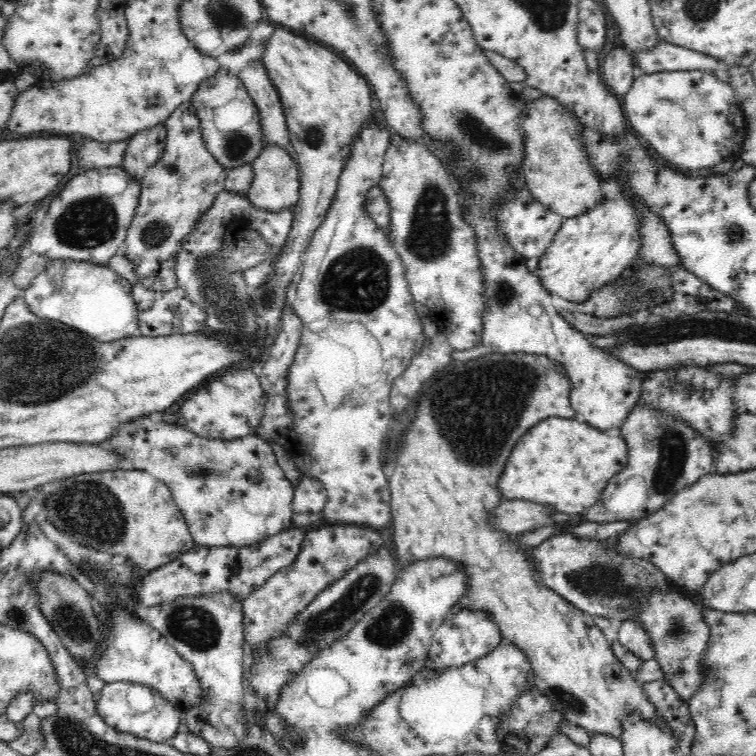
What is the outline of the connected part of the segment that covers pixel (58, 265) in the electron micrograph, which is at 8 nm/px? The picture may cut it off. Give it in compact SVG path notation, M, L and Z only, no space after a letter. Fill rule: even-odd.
M58 258L50 259L46 269L32 280L22 295L29 309L38 318L62 322L99 342L115 342L141 335L132 287L128 280L118 276L106 265ZM94 290L98 290L98 298L92 296Z

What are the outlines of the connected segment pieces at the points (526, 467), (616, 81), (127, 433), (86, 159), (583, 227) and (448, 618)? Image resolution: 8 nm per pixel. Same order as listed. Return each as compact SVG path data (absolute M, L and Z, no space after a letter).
M546 418L514 446L498 490L508 500L528 500L554 506L558 512L578 514L600 498L608 480L624 470L628 461L628 445L619 432L602 432L572 418Z
M616 46L610 52L604 53L602 64L602 80L614 90L614 94L626 94L633 85L635 58L623 46Z
M148 416L122 426L106 442L122 456L124 470L146 470L157 480L164 482L174 496L174 502L182 511L188 530L200 546L250 546L266 538L290 529L293 524L293 486L280 469L270 443L257 434L244 438L222 440L202 438L184 426L168 422L152 422Z
M82 139L81 147L76 150L76 162L80 168L121 168L125 158L128 140L122 142L98 142L92 139Z
M622 192L615 200L602 200L593 210L566 219L558 229L546 254L539 258L537 276L550 294L558 294L570 302L584 302L605 285L628 272L632 260L642 250L642 219L634 211L630 198Z
M468 607L458 608L446 614L442 624L436 629L428 658L426 658L426 667L442 670L468 664L492 652L502 639L500 627L488 611L468 609Z

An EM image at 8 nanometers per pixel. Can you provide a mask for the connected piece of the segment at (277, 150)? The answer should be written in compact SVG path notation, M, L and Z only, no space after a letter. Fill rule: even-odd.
M268 144L264 150L253 160L254 178L246 197L254 207L270 212L280 212L294 207L299 199L300 179L296 164L285 148L277 144ZM276 168L284 168L282 174L276 174Z

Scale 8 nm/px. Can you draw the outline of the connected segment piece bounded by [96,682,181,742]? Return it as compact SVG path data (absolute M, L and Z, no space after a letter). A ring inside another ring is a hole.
M110 682L106 683L105 688L100 691L96 698L98 705L98 715L106 725L122 732L129 733L138 738L145 738L152 742L170 742L178 733L181 711L174 707L169 701L166 701L158 691L154 691L154 708L144 713L138 713L128 705L128 695L131 688L131 682Z

